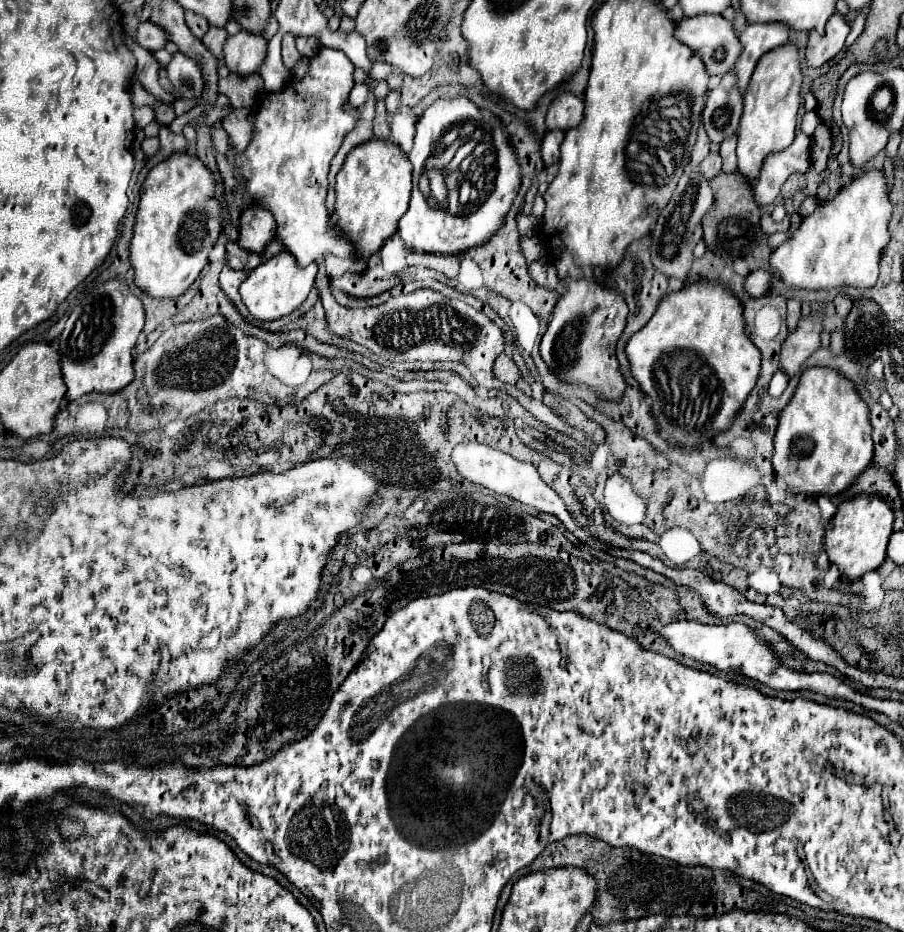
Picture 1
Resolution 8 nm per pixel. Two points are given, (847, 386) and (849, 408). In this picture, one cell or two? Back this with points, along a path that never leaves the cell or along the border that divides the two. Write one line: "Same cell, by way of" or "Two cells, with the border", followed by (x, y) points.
Same cell, by way of (847, 397)

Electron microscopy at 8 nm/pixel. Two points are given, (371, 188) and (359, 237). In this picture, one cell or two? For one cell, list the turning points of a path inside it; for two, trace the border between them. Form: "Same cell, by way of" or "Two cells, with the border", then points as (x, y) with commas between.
Same cell, by way of (357, 237)

